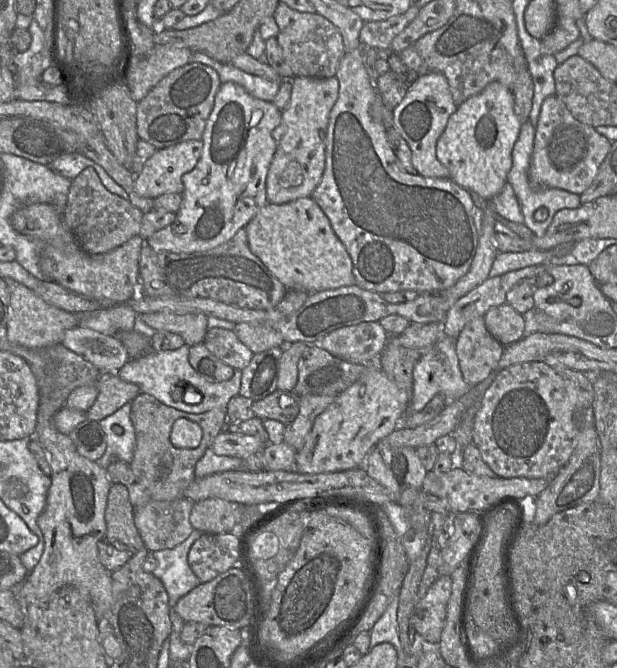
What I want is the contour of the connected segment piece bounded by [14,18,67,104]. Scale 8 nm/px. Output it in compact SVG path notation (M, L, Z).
M35 18L29 25L31 44L24 53L14 55L14 99L24 101L67 102L61 85L49 86L42 80L43 72L52 65L44 33Z

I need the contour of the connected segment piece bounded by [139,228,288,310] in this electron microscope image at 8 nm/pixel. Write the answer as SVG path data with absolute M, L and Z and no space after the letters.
M246 229L238 232L227 242L206 251L174 253L155 250L147 244L141 248L139 256L139 294L159 298L210 298L244 309L270 310L286 295L288 289L254 255L248 244Z

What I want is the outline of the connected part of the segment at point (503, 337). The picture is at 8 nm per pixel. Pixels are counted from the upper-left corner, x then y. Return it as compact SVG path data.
M508 304L490 308L484 315L488 332L503 346L513 344L524 337L523 315Z

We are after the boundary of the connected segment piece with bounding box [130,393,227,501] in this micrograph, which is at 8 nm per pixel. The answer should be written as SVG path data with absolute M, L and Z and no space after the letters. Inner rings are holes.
M140 393L131 402L130 417L136 433L131 469L150 491L151 500L170 501L184 497L185 490L195 480L197 462L211 448L217 435L223 432L227 409L214 408L202 414L186 413L163 404L150 394ZM179 418L189 419L201 427L203 436L197 448L176 448L171 443L172 427Z

